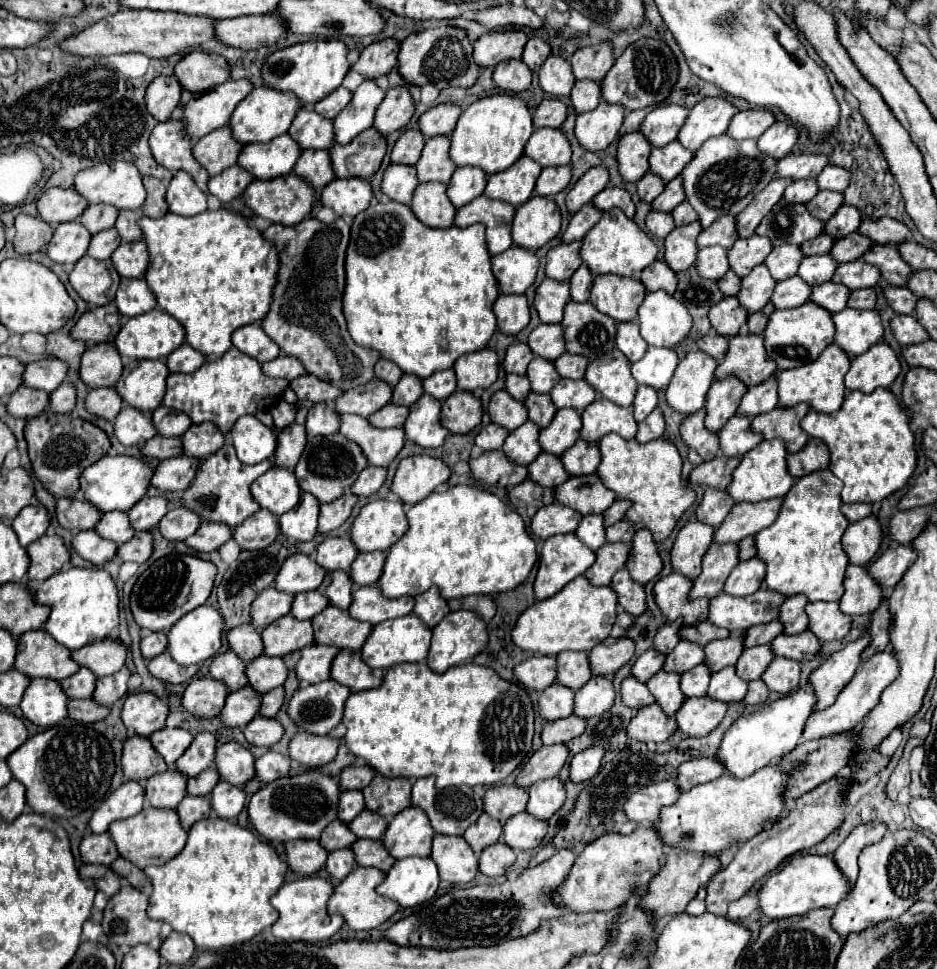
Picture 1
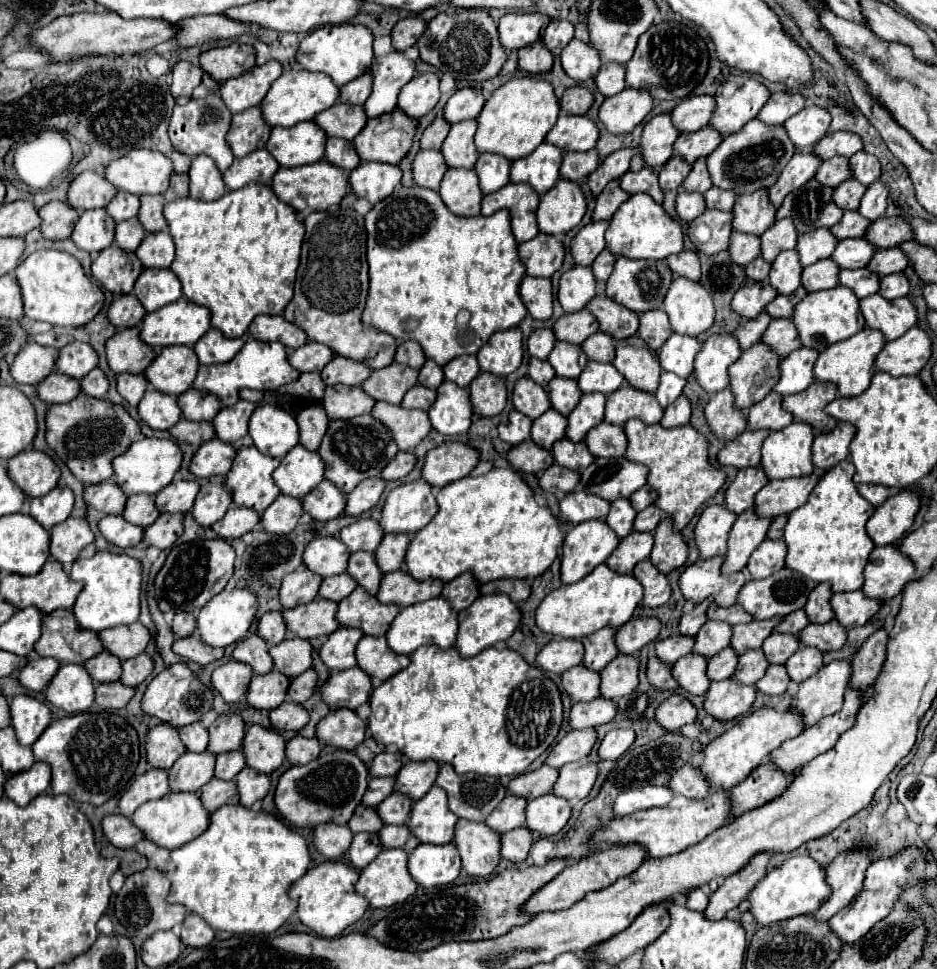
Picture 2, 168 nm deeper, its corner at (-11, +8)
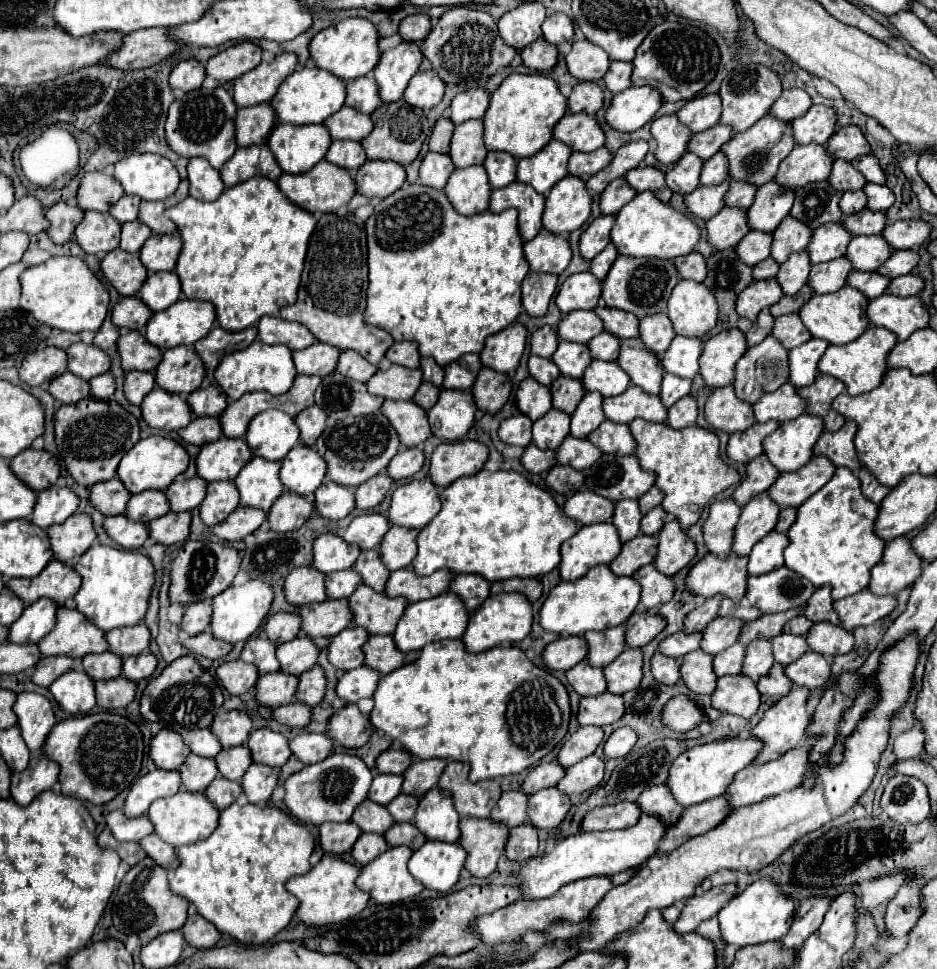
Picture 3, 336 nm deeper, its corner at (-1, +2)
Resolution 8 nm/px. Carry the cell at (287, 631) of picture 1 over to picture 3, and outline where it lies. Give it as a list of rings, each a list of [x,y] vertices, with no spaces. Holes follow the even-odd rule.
[[[326,599],[322,603],[302,605],[298,613],[302,617],[302,633],[312,639],[334,637],[354,623],[346,599]]]

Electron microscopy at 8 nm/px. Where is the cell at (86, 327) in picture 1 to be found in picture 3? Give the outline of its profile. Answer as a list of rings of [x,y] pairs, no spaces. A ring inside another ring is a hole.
[[[122,297],[122,301],[118,301],[112,311],[112,321],[120,329],[138,329],[144,333],[152,313],[154,311],[150,311],[148,305],[144,305],[144,301],[140,301],[138,297]]]

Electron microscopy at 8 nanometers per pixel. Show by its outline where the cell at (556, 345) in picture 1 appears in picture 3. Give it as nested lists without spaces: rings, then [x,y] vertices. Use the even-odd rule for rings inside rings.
[[[574,311],[568,313],[560,325],[558,325],[558,335],[566,341],[576,341],[576,343],[588,343],[592,337],[600,335],[604,331],[604,325],[600,317],[594,311]]]

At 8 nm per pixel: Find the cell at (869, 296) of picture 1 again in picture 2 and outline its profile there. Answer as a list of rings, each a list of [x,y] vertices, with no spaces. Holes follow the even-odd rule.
[[[894,273],[894,275],[886,275],[880,279],[878,295],[882,295],[884,299],[904,297],[906,293],[908,293],[908,279],[904,277],[904,273]]]

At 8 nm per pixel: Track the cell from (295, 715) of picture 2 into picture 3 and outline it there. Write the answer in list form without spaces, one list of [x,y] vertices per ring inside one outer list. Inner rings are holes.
[[[288,703],[274,709],[274,719],[286,727],[306,727],[312,717],[312,707],[304,703]]]

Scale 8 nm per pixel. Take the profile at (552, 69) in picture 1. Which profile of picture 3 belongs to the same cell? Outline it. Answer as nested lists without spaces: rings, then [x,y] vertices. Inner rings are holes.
[[[584,39],[572,43],[572,51],[566,55],[566,65],[578,81],[600,81],[610,67],[610,55]]]

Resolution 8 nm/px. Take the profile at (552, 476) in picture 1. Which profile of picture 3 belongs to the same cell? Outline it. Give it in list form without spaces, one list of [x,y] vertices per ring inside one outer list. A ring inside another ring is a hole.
[[[572,435],[564,439],[564,443],[556,449],[556,453],[560,465],[570,465],[578,471],[588,469],[602,455],[602,451],[596,449],[596,445],[592,445],[588,439],[576,439]]]

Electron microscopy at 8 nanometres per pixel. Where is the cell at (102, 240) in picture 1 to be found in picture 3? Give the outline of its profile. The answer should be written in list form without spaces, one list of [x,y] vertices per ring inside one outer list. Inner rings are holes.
[[[132,221],[132,223],[124,223],[122,225],[122,241],[120,241],[120,249],[128,251],[128,253],[136,253],[142,249],[144,241],[152,235],[152,229],[148,229],[146,225],[142,225],[140,221]]]

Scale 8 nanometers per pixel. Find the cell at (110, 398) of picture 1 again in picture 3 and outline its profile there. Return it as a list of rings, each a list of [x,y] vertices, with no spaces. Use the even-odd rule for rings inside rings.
[[[130,371],[124,381],[124,393],[130,403],[140,405],[140,401],[156,387],[156,379],[152,371]]]

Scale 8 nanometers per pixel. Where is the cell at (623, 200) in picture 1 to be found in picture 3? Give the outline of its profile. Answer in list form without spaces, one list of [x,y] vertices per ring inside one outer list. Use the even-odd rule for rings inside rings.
[[[636,167],[632,171],[626,173],[628,183],[636,189],[636,191],[654,191],[656,197],[664,203],[670,201],[672,197],[672,189],[668,189],[666,181],[664,181],[664,171],[656,169],[656,167]]]

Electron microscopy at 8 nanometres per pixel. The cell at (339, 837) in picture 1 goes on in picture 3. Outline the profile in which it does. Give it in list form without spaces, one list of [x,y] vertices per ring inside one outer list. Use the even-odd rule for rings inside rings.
[[[368,799],[356,807],[352,821],[364,833],[382,833],[382,831],[388,831],[390,825],[394,825],[394,819],[388,813],[386,805],[376,805],[374,801],[368,801]]]

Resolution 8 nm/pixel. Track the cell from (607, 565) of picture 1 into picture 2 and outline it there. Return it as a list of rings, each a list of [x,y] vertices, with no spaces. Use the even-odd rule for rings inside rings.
[[[632,531],[624,539],[620,539],[618,547],[606,559],[606,565],[616,573],[632,573],[636,563],[648,559],[652,545],[654,545],[652,533]]]

